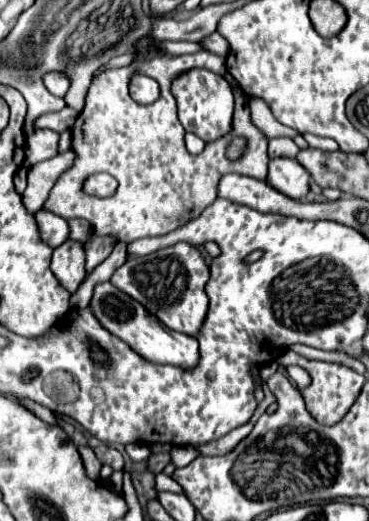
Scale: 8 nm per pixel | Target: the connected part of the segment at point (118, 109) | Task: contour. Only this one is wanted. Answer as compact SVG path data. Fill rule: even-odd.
M207 51L193 53L193 55L179 55L179 57L155 55L155 57L131 63L127 67L109 69L97 75L87 92L84 108L72 127L71 151L75 153L73 167L67 169L57 179L57 183L53 185L43 209L51 211L51 213L55 213L55 215L59 215L63 219L85 219L85 221L89 221L93 225L95 235L111 235L111 237L115 237L121 243L131 243L131 241L143 239L143 237L167 235L167 233L183 227L191 219L199 217L201 211L217 199L219 179L223 175L227 175L227 173L239 173L239 175L247 175L247 177L255 177L255 179L265 181L267 179L267 163L269 163L267 137L253 125L246 96L235 83L235 79L228 73L224 76L231 83L235 98L231 132L216 141L206 143L203 152L199 155L189 155L187 153L185 143L183 143L185 130L181 127L179 119L177 119L177 105L175 105L173 95L171 95L171 81L175 77L179 77L181 73L193 69L193 67L207 67L213 73L221 73L221 69L225 71L225 59L215 55L215 53L207 53ZM135 73L145 73L147 77L155 77L159 81L161 97L159 97L159 101L153 103L153 107L135 105L135 101L131 99L131 95L129 95L129 81L131 81L131 77ZM235 137L245 138L247 147L245 155L239 161L233 163L233 161L227 159L226 150ZM95 173L109 173L109 175L113 175L117 179L119 187L117 187L115 195L105 197L105 199L103 197L91 199L83 191L85 179L89 175L95 175Z

